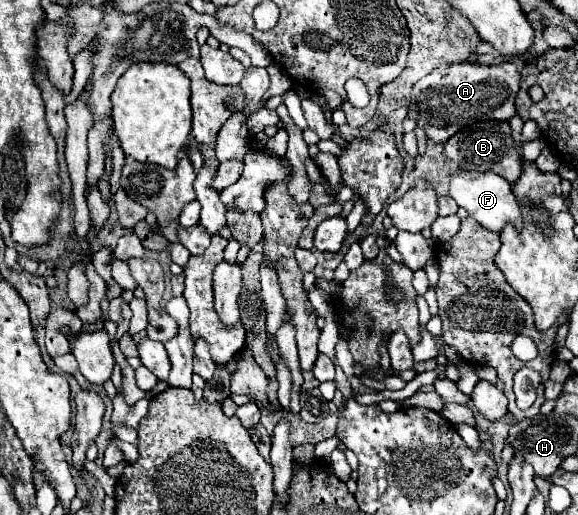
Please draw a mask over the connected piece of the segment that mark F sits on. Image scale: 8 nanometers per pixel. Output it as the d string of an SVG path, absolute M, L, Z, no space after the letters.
M461 170L453 172L449 176L449 196L469 212L471 218L475 218L481 226L501 232L505 224L513 224L521 228L521 208L517 198L511 194L511 184L497 176L495 172L475 172L475 170Z

